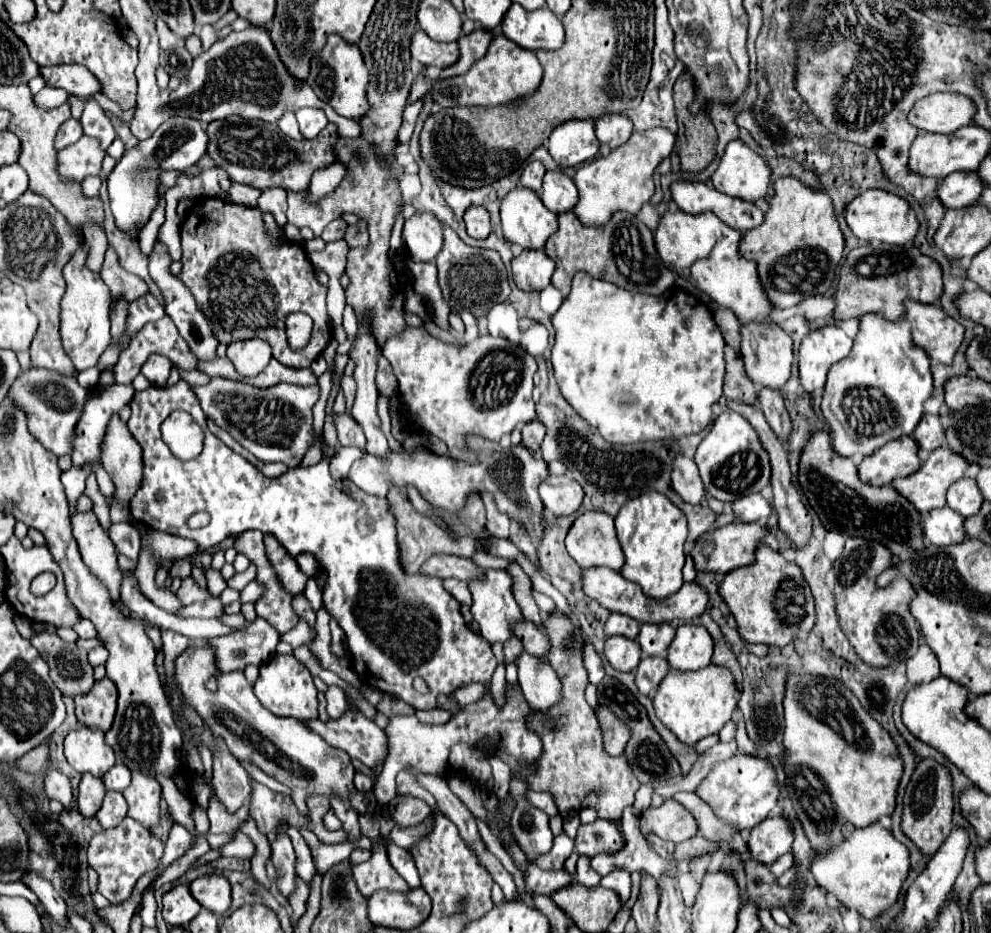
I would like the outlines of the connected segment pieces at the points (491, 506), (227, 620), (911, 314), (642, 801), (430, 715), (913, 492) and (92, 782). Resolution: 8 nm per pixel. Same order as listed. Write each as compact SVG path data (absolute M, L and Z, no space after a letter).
M483 495L483 503L487 507L487 531L493 535L493 537L503 537L507 539L509 537L509 527L511 527L511 521L505 513L499 513L493 499L489 495Z
M242 613L236 615L223 615L219 620L223 624L236 628L237 630L242 630L247 625L247 621Z
M905 301L905 317L911 321L913 343L931 355L933 361L951 363L963 343L965 327L947 315L939 305Z
M643 785L635 795L633 807L637 809L637 813L643 813L649 807L649 803L651 803L651 785Z
M431 709L431 711L417 711L415 713L417 719L421 723L429 723L429 725L441 725L441 723L447 723L451 719L451 713L445 711L445 709Z
M941 447L941 449L935 449L933 453L929 453L927 461L923 461L923 465L917 473L913 473L909 477L903 477L903 479L895 479L893 487L905 499L909 499L921 513L929 513L931 509L945 507L945 493L947 493L949 485L953 485L955 481L965 477L967 469L969 469L969 463L965 461L965 457L959 457L949 447Z
M83 773L81 781L79 781L79 795L77 795L77 803L79 803L79 813L85 817L93 817L105 797L105 785L101 779L93 777L91 773Z

